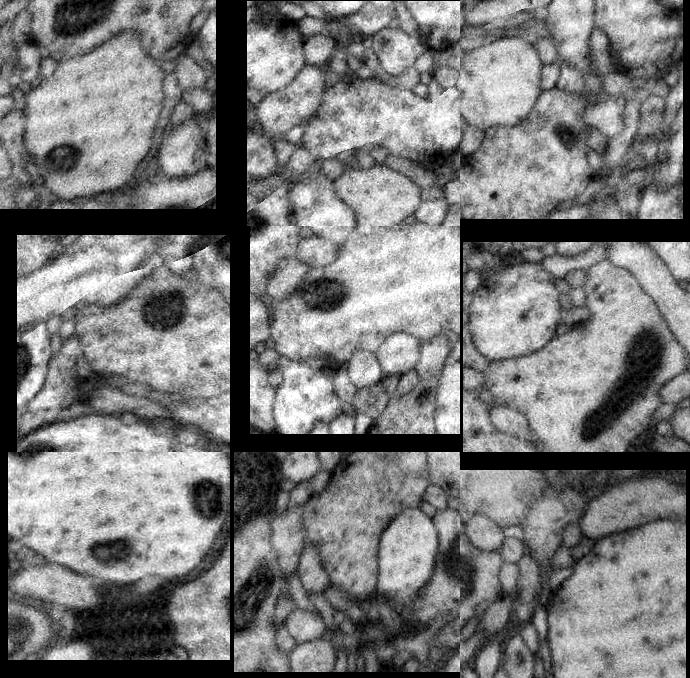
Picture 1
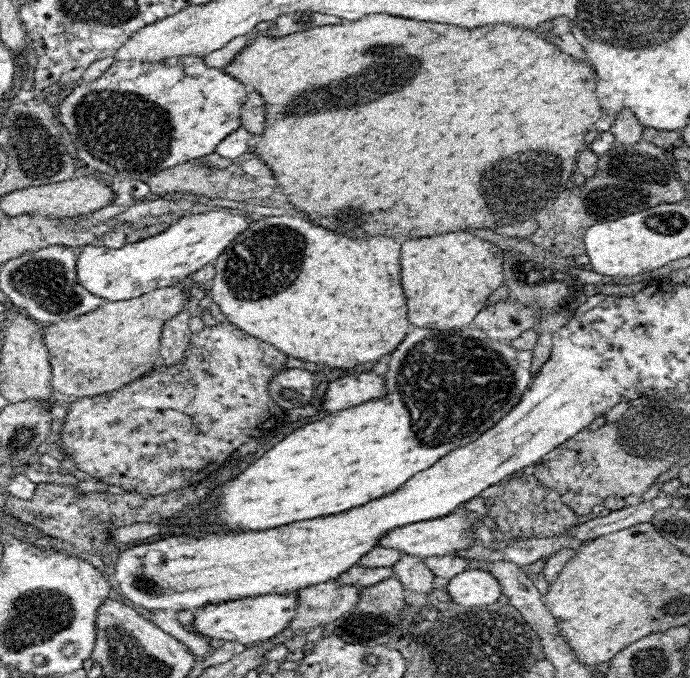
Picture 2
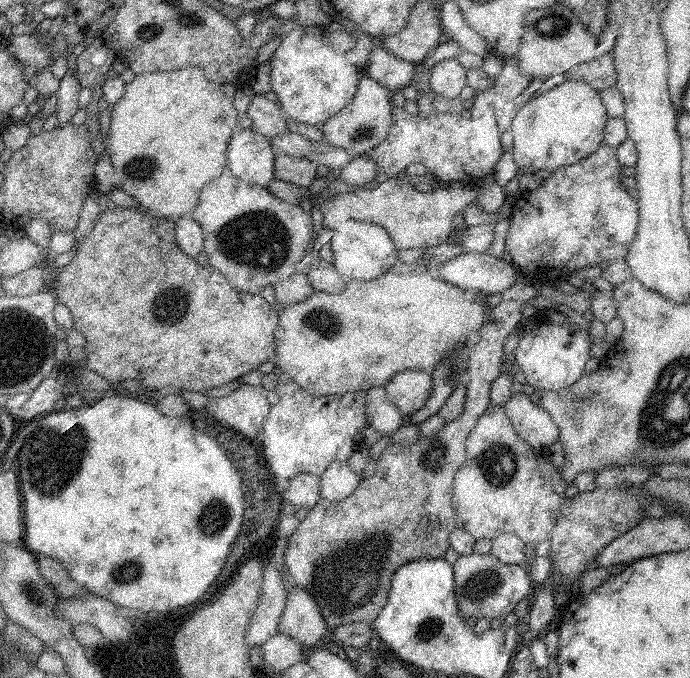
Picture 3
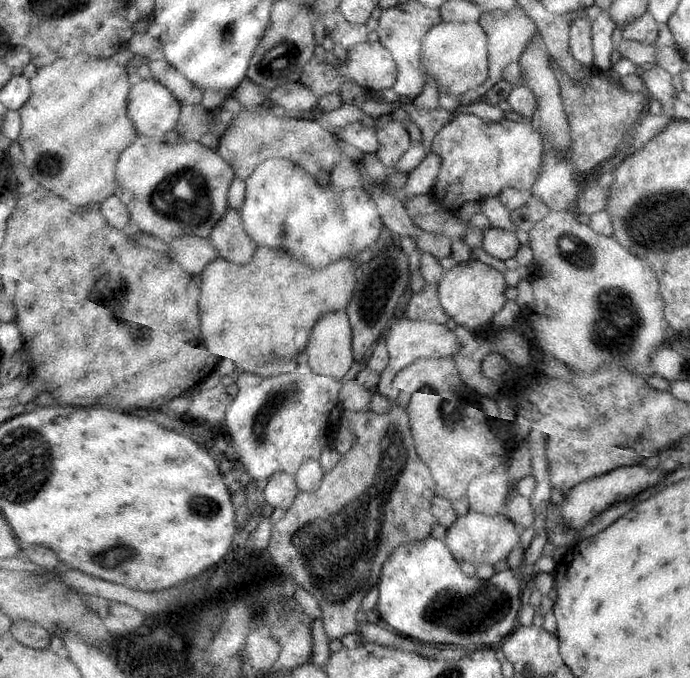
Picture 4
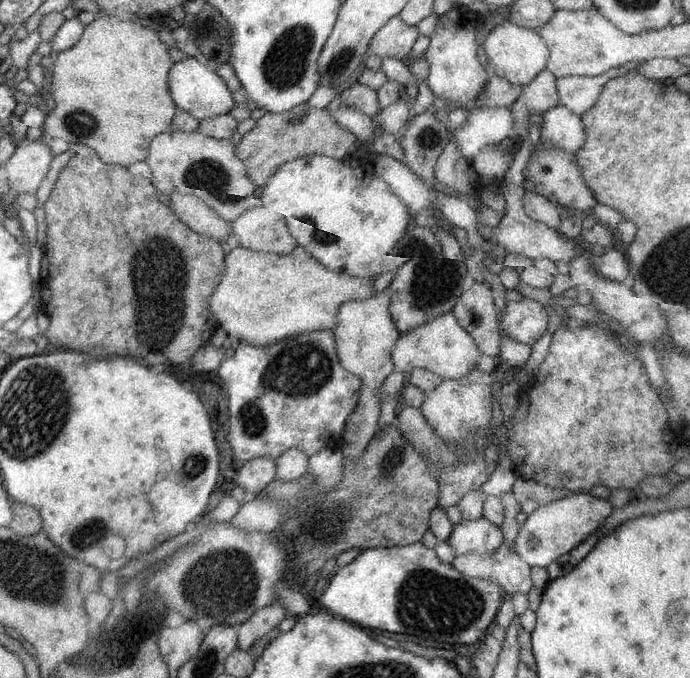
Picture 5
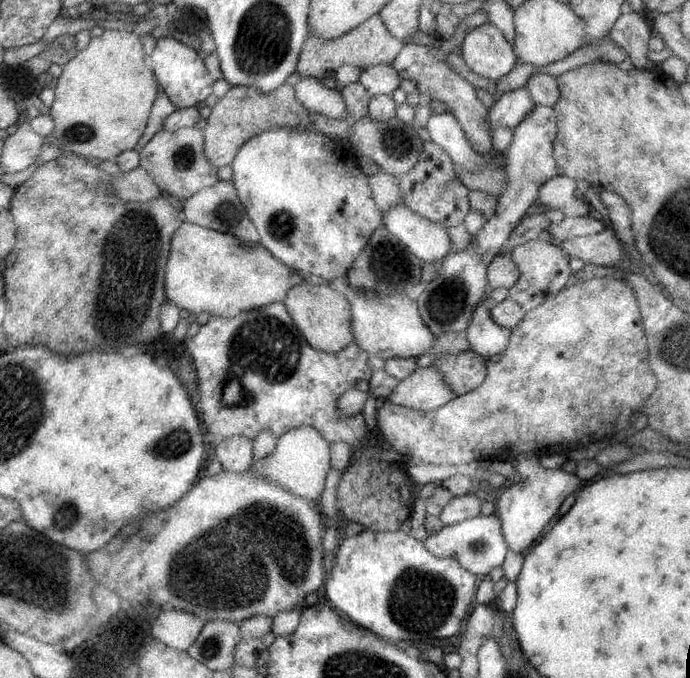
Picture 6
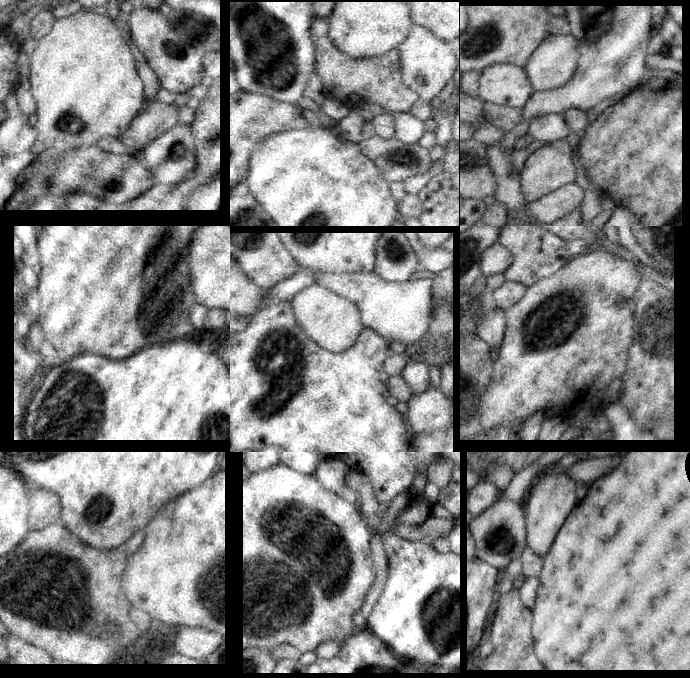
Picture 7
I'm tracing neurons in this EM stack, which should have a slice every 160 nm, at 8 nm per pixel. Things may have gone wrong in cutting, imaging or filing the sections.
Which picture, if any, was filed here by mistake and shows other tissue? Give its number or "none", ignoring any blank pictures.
2

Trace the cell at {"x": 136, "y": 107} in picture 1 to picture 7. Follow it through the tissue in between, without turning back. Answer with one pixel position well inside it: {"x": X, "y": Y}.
{"x": 87, "y": 84}

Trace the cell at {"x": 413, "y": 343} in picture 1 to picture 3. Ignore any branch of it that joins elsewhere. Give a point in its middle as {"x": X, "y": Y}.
{"x": 409, "y": 391}

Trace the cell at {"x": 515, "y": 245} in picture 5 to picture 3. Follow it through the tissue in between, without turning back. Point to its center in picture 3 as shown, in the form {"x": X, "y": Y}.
{"x": 472, "y": 271}

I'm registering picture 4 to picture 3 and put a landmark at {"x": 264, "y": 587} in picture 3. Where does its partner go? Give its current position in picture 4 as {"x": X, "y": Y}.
{"x": 260, "y": 578}

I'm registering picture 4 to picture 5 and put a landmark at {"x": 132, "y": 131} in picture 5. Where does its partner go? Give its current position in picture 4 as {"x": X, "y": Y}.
{"x": 87, "y": 163}

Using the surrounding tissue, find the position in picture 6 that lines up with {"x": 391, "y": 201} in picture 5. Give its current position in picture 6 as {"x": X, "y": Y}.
{"x": 375, "y": 212}

